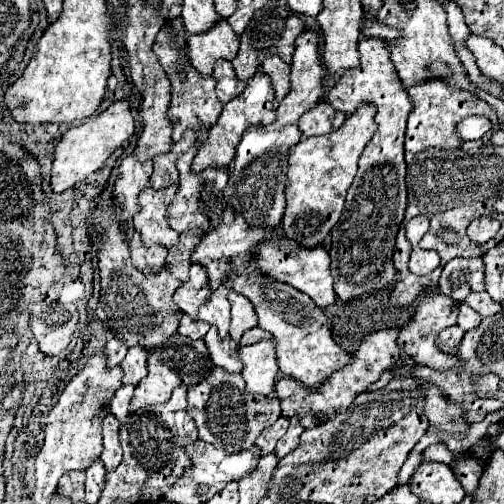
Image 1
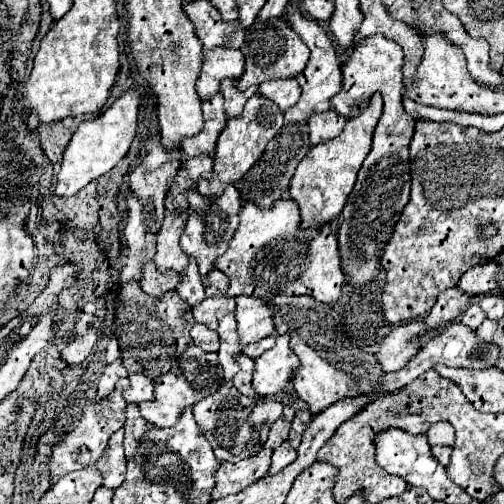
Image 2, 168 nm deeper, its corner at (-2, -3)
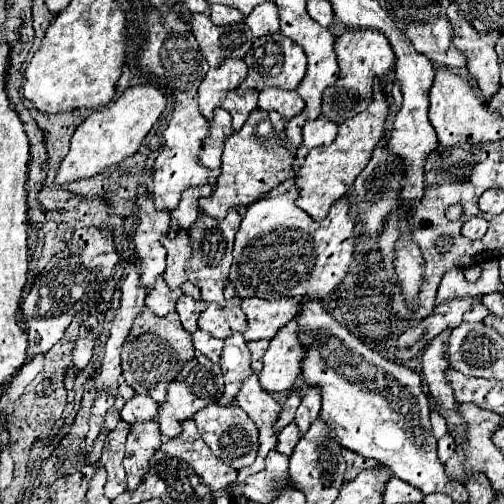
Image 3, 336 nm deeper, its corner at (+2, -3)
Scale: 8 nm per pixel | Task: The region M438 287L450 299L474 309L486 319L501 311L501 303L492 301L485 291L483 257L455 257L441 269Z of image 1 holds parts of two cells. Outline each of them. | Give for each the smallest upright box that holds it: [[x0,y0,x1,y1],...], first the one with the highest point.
[[438,257,485,302],[462,291,501,319]]

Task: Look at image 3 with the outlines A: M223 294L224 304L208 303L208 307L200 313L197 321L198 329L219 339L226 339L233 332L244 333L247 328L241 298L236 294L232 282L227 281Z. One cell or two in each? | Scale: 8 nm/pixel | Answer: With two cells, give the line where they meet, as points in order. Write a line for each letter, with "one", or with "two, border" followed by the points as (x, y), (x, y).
A: one

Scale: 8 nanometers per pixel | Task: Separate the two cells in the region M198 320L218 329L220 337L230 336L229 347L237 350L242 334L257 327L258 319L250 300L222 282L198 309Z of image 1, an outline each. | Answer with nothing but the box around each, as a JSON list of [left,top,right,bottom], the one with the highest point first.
[[198,282,231,337],[227,288,258,350]]

